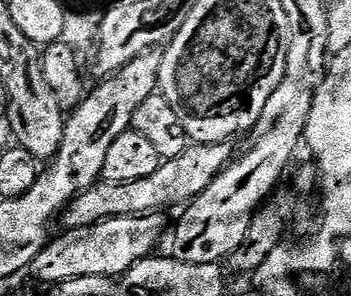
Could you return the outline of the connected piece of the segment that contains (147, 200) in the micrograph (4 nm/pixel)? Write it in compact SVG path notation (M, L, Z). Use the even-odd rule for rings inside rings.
M188 143L187 149L177 158L162 161L149 178L137 178L137 182L109 182L100 179L99 183L89 186L81 194L74 196L63 208L61 224L64 229L93 226L109 218L125 218L126 216L150 216L162 213L162 208L171 208L174 204L186 206L197 199L201 190L227 169L233 159L232 145Z

